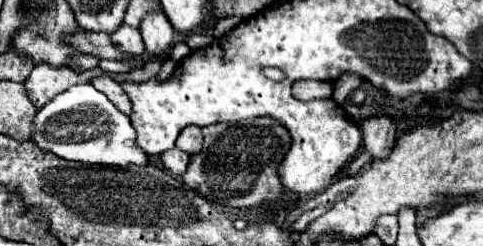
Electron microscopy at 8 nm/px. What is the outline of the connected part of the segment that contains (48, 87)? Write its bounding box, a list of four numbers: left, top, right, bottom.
[24,62,102,108]

